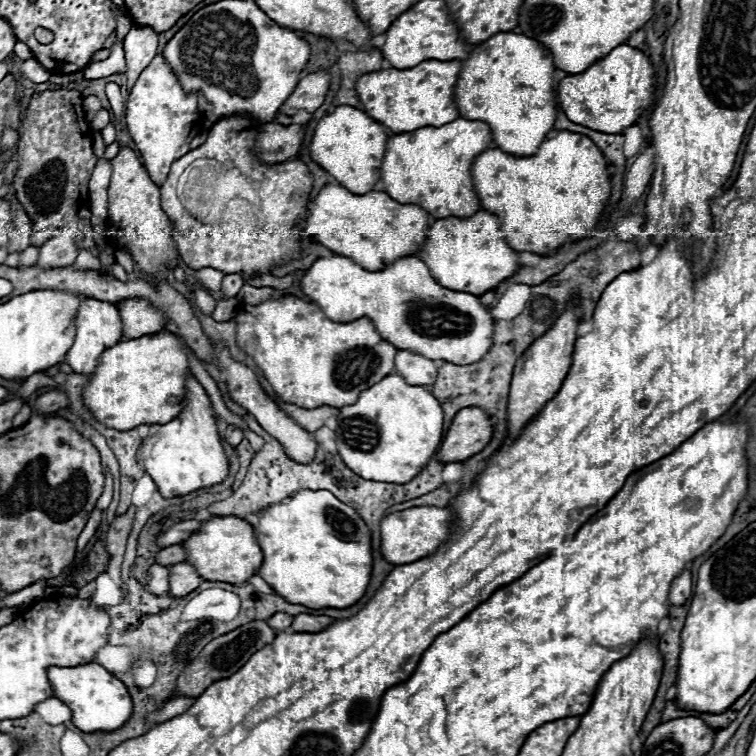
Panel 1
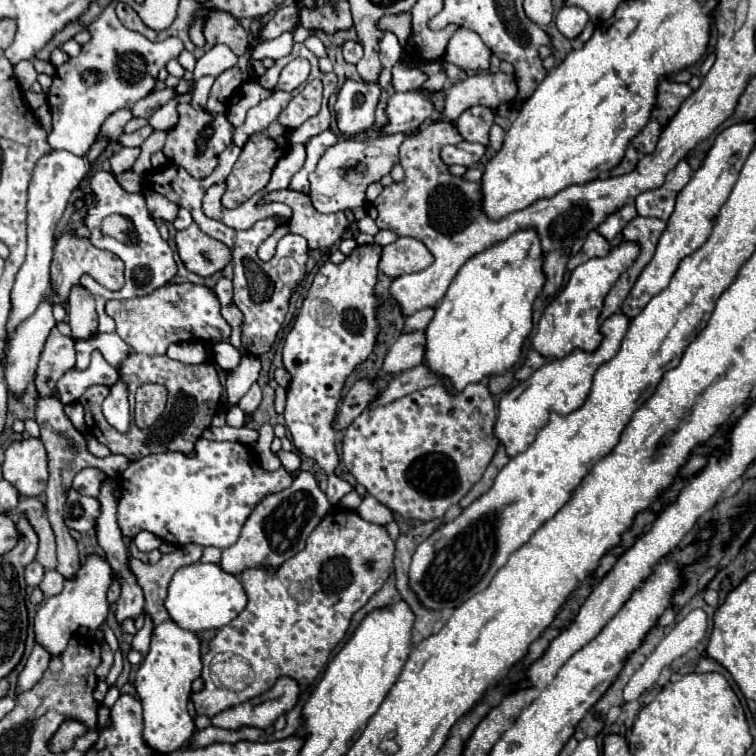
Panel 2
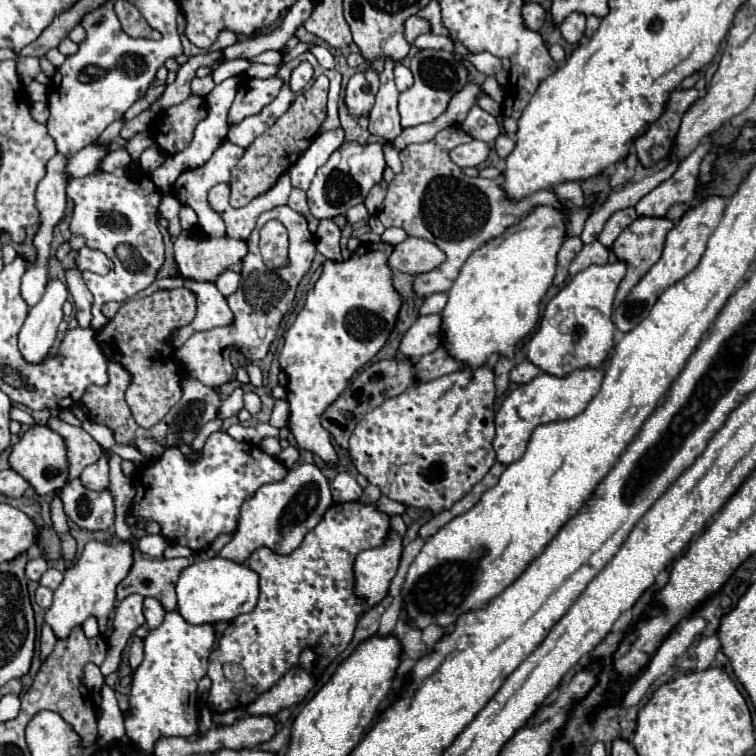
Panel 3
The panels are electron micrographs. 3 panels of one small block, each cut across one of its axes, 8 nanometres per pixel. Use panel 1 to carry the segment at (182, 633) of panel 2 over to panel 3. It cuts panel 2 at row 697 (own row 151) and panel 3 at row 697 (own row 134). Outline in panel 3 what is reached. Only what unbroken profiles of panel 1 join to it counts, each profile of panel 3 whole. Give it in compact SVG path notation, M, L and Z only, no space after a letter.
M168 612L164 616L164 622L156 628L156 630L150 630L148 636L144 638L144 660L142 664L136 668L134 676L132 676L132 690L130 690L130 716L126 716L126 734L128 738L140 748L144 750L146 754L152 754L154 750L154 744L162 738L162 736L192 736L196 730L198 730L198 708L196 708L196 686L200 682L200 678L206 676L206 668L208 668L208 654L212 650L212 644L214 644L214 628L210 624L202 624L202 626L190 626L178 612Z

